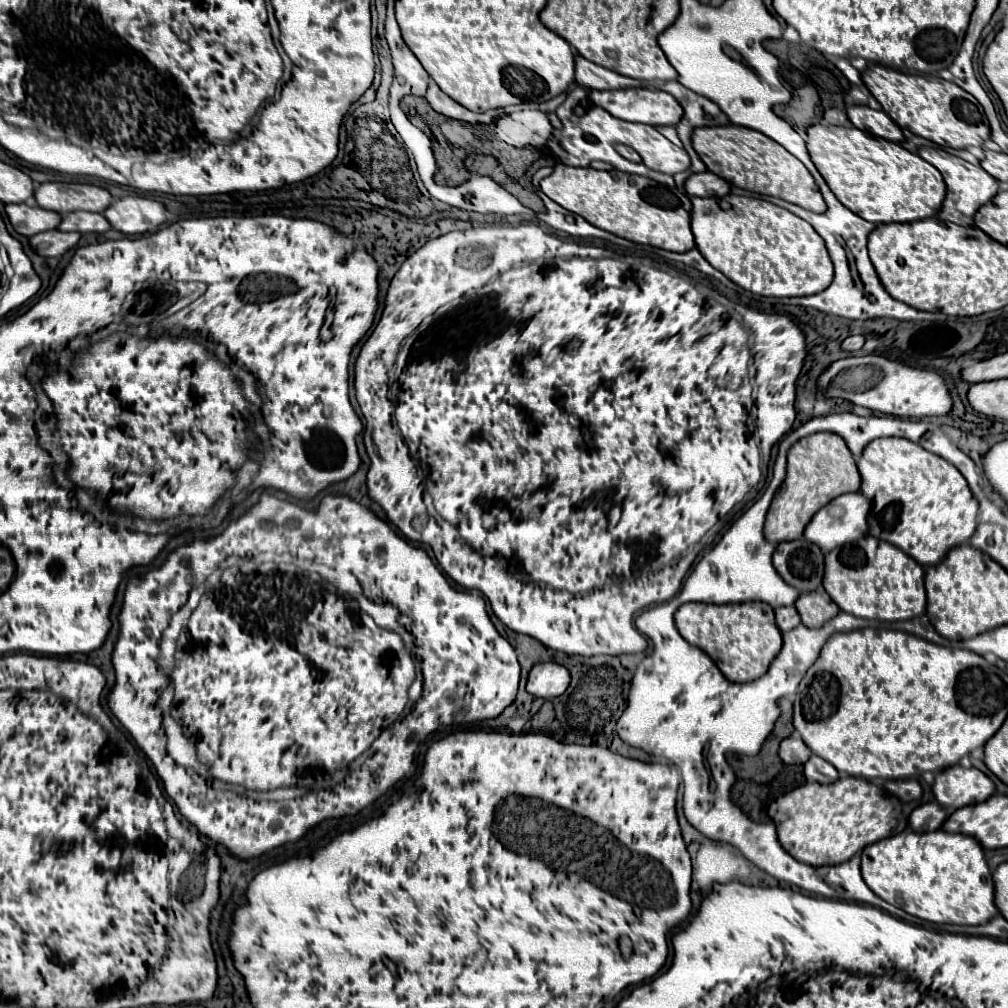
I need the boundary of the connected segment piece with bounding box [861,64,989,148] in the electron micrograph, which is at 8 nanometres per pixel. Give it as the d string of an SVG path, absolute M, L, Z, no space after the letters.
M869 64L861 78L881 104L883 112L889 114L897 126L909 128L921 138L927 138L943 148L983 146L983 142L989 138L989 122L981 104L953 82L923 74L911 76L879 64Z

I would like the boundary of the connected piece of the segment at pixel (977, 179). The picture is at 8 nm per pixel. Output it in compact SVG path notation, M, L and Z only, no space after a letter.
M939 146L921 148L919 156L923 160L927 160L929 164L933 164L943 174L943 180L947 184L947 196L945 196L943 208L939 212L941 220L959 220L959 222L967 224L973 218L973 214L983 204L987 204L987 200L991 200L999 192L999 182L993 176L987 176L987 172L983 172L981 166L973 166L973 164L969 164L969 162L965 162L965 160L949 154L949 152L945 152Z

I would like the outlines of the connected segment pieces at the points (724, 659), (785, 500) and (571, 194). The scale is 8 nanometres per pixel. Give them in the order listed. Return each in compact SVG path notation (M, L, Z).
M687 602L675 612L675 624L681 636L689 644L707 652L731 682L751 682L761 678L781 650L781 632L775 624L775 610L765 602L743 602L725 606Z
M821 432L801 438L789 450L787 478L775 492L771 508L767 512L765 530L763 530L765 538L771 540L773 544L801 538L805 526L825 504L829 504L833 498L841 494L857 492L859 486L861 486L861 476L857 472L855 458L841 436L835 436L833 432Z
M557 162L553 174L541 180L541 190L565 210L579 214L589 224L625 240L649 244L669 252L689 252L695 248L689 210L681 198L645 176L625 174L619 170L573 168Z

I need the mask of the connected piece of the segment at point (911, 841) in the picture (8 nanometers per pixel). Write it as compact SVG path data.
M905 830L865 848L861 854L861 874L877 896L929 922L987 924L999 916L993 874L983 846L971 840L971 836L955 836L943 830L925 834Z

